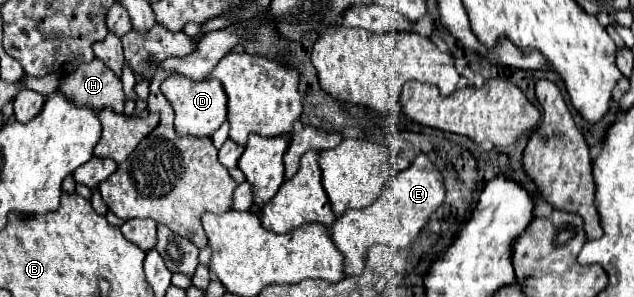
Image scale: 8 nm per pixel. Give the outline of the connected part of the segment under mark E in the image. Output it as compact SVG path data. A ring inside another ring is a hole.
M426 155L416 157L416 161L402 173L392 175L392 179L382 189L382 195L364 209L348 209L330 227L334 247L344 255L344 275L352 277L362 273L364 259L368 257L368 247L388 245L392 249L408 247L426 225L428 217L444 203L444 183L440 171L430 163Z

